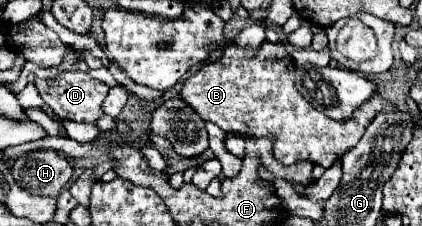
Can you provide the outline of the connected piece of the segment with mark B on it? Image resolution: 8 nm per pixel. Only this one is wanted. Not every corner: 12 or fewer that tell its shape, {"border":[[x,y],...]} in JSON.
{"border":[[233,43],[181,89],[225,133],[277,161],[333,167],[377,113],[335,121],[295,89],[283,43]]}

